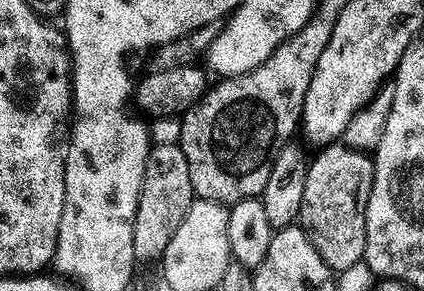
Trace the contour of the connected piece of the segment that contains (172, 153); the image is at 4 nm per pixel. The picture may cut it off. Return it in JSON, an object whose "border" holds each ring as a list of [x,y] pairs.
{"border":[[[180,143],[153,144],[149,149],[149,157],[145,159],[143,186],[133,219],[133,259],[138,265],[149,264],[152,260],[153,263],[160,261],[161,255],[167,250],[167,242],[171,242],[175,230],[179,230],[179,222],[183,222],[194,199],[191,174]]]}

